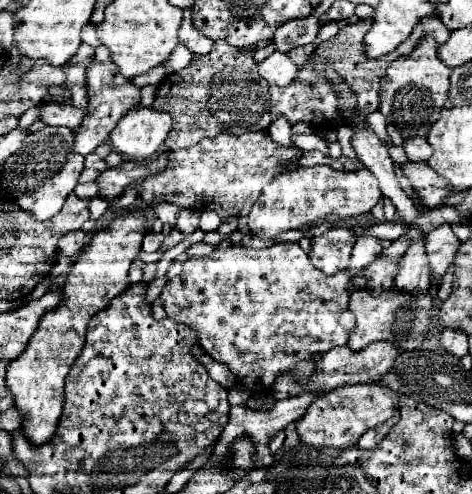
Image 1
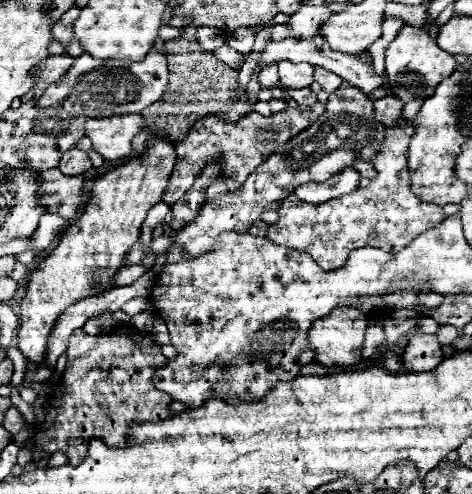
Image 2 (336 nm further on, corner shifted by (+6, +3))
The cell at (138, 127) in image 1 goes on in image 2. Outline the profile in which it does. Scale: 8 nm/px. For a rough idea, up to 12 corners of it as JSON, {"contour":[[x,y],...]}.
{"contour":[[142,115],[88,119],[86,137],[108,161],[132,157]]}

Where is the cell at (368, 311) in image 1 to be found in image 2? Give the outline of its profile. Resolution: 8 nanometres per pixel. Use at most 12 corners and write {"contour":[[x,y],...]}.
{"contour":[[344,307],[314,321],[308,341],[316,361],[350,367],[362,361],[366,315]]}

